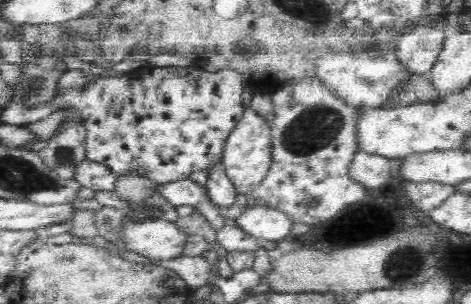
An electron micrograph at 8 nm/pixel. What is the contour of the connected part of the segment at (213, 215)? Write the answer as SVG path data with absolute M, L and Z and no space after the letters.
M190 177L161 186L161 193L169 198L176 206L182 204L194 207L196 212L203 214L214 230L224 225L225 218L220 214L220 208L207 193L205 180L196 182Z

